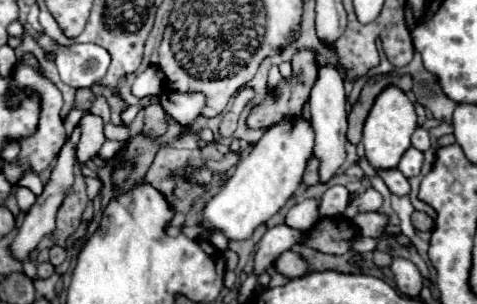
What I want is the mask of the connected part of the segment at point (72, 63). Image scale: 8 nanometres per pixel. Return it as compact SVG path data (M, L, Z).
M43 33L37 43L43 51L49 51L55 55L55 65L59 69L63 83L75 89L93 87L93 83L105 75L111 61L109 53L93 43L61 47L49 41L49 37L45 37Z

